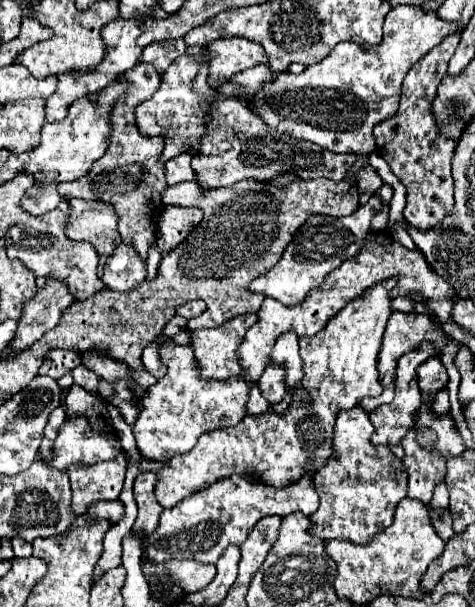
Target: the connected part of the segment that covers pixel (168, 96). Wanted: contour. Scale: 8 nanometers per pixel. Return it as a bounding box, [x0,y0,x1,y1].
[135,54,209,164]

